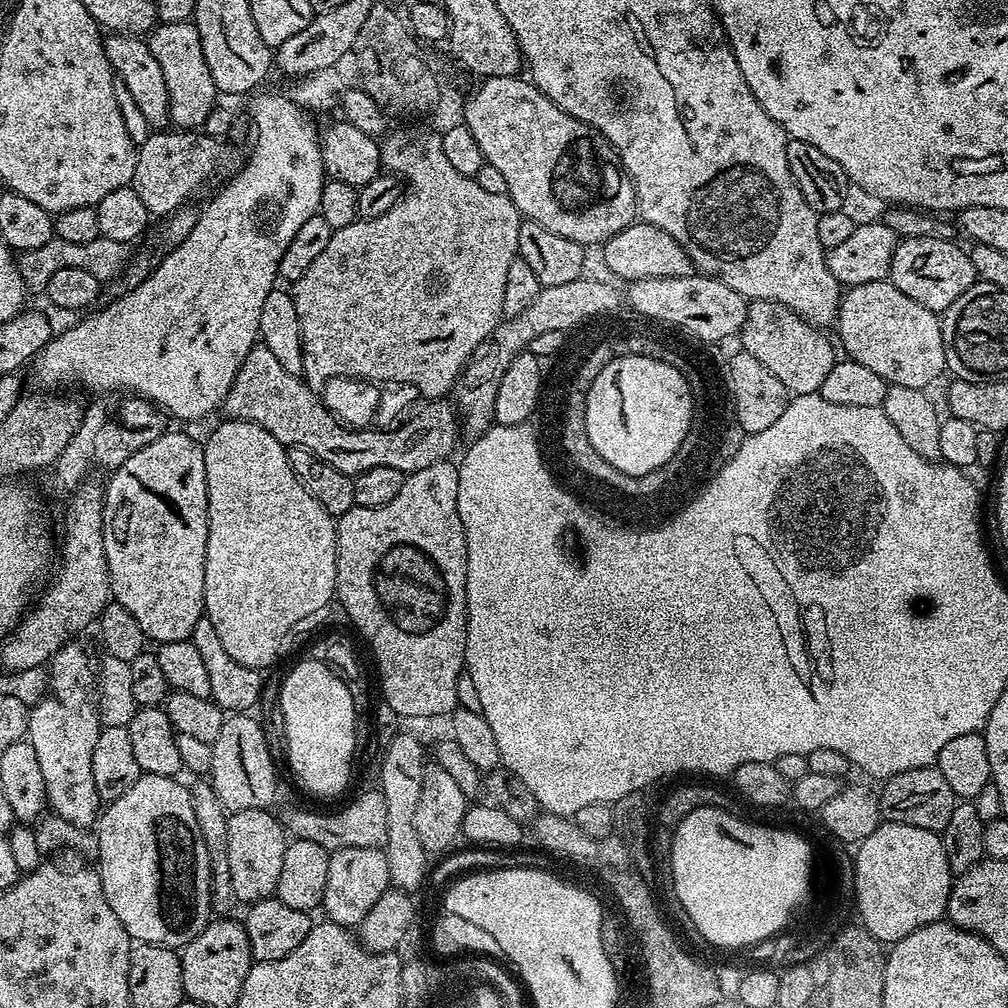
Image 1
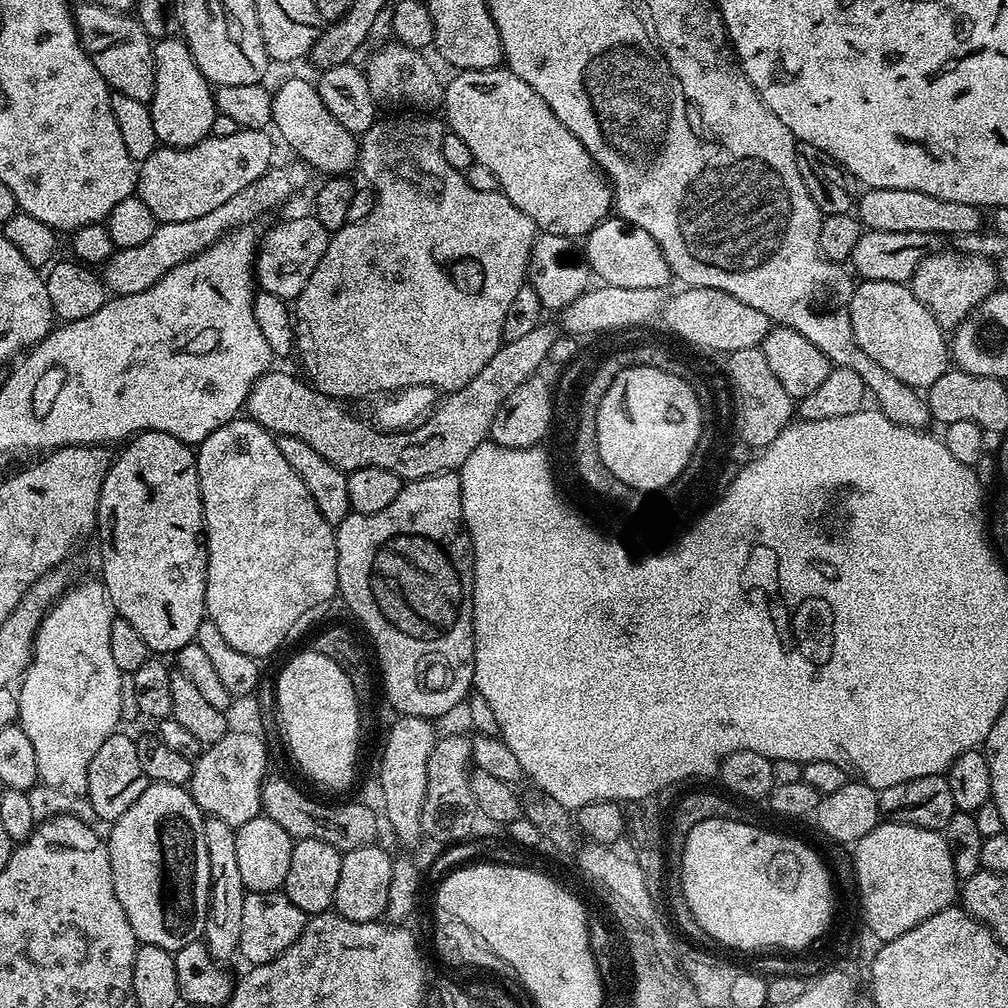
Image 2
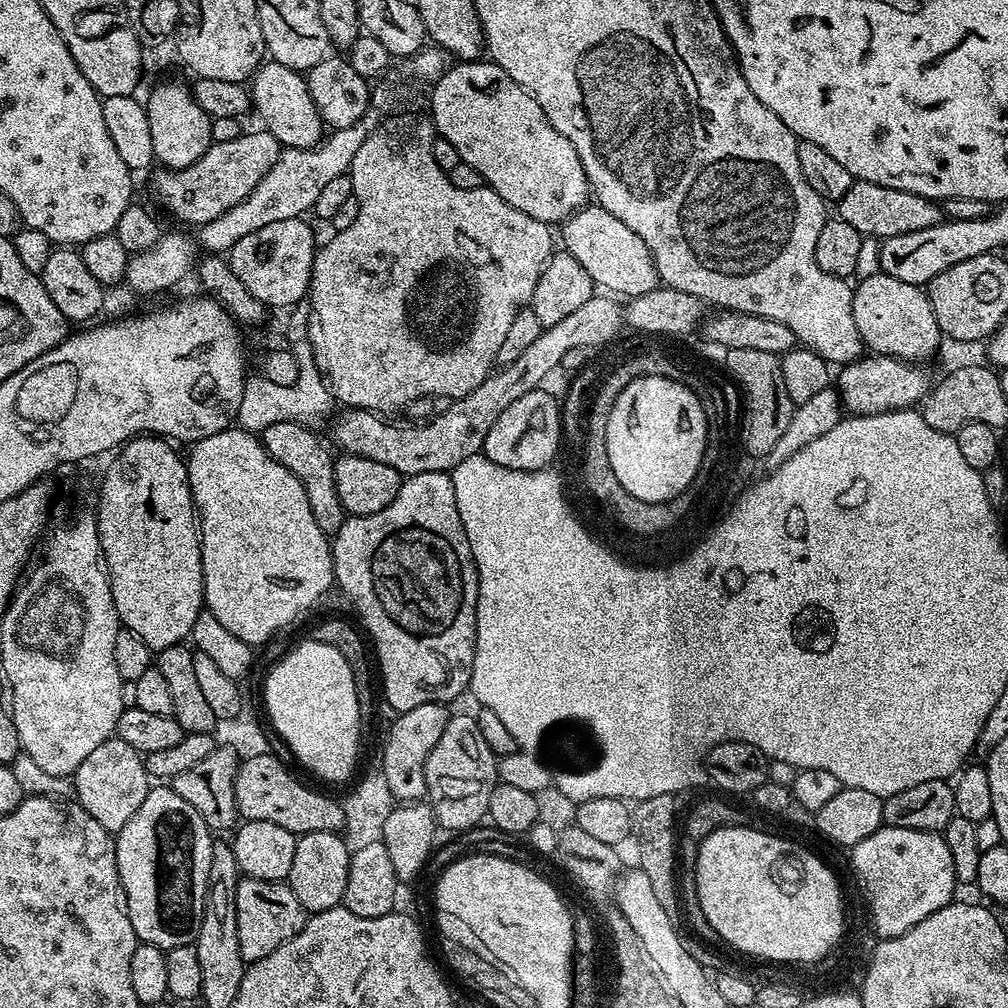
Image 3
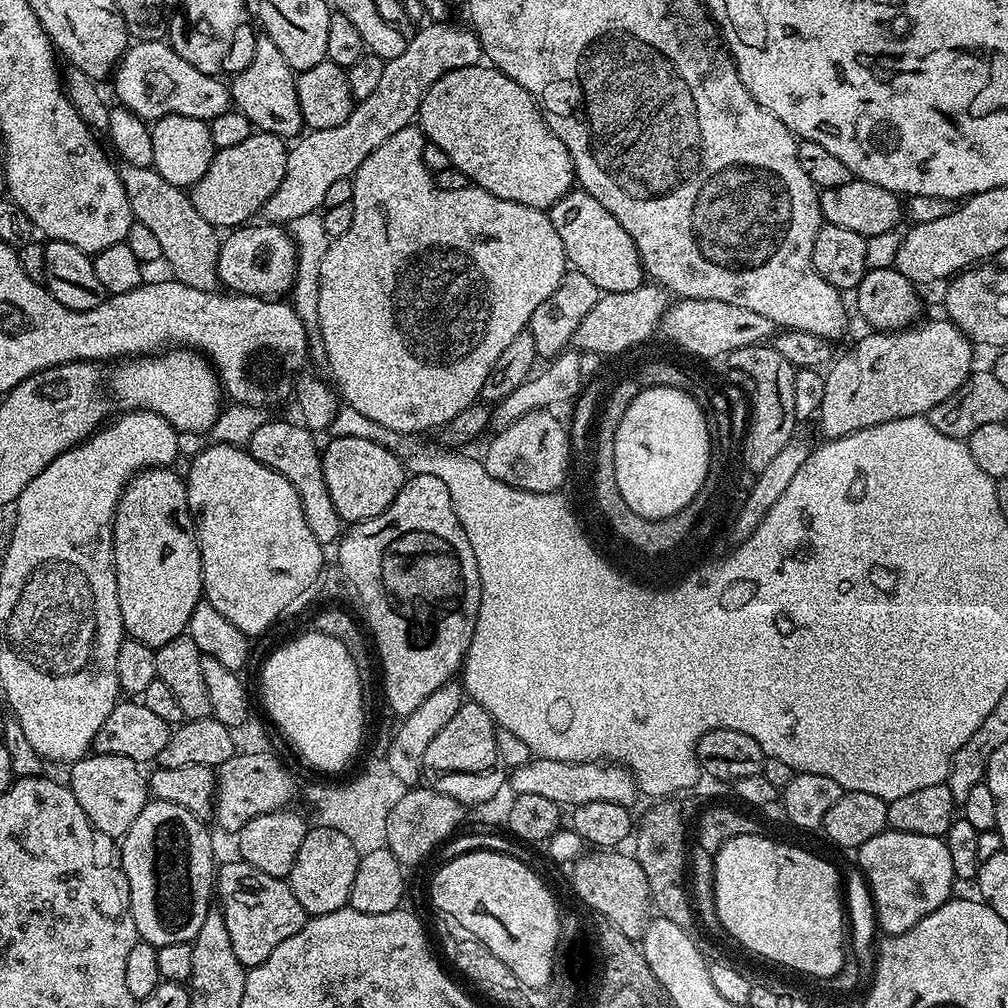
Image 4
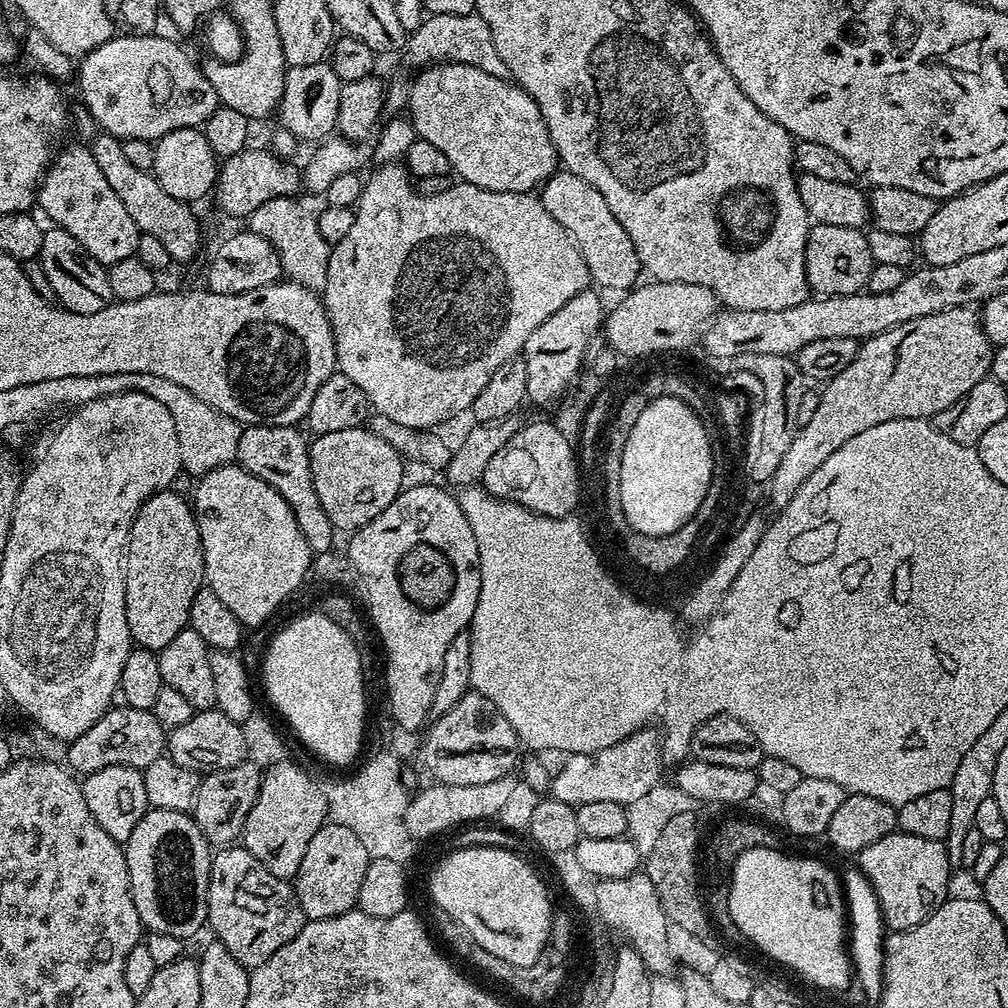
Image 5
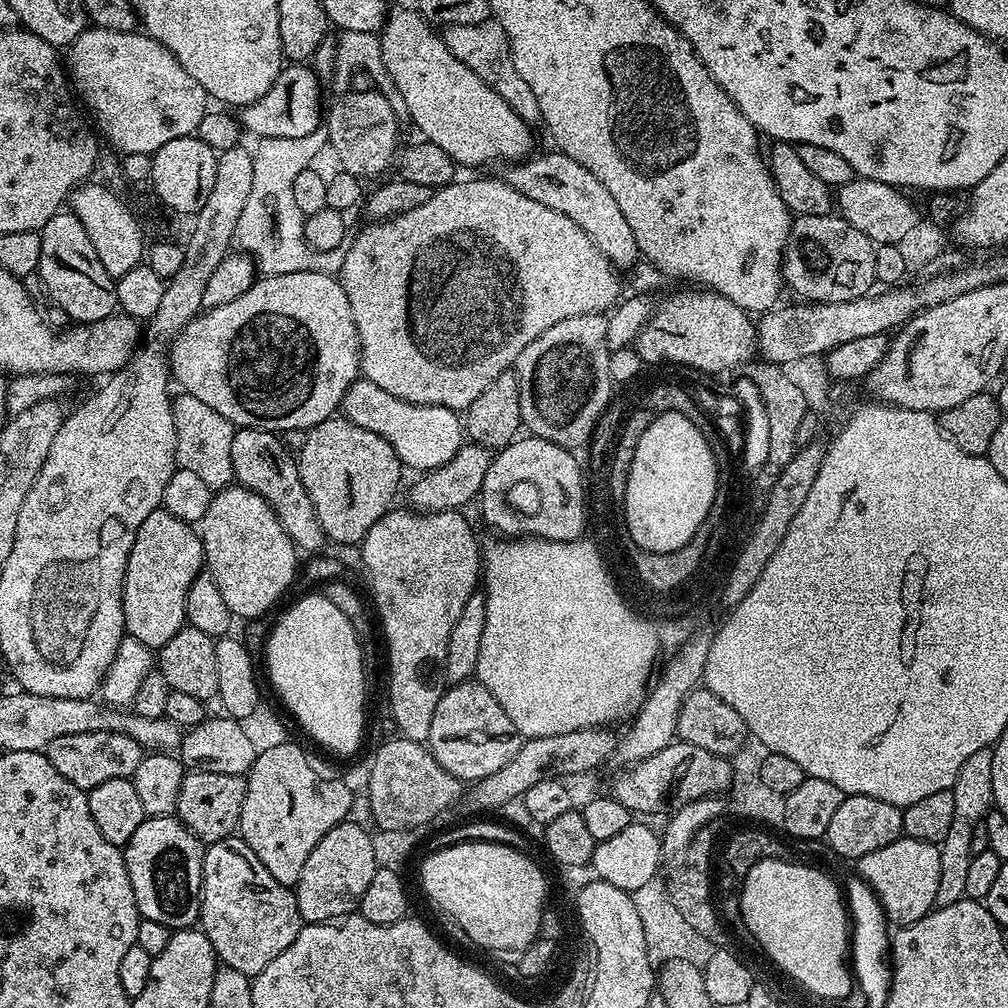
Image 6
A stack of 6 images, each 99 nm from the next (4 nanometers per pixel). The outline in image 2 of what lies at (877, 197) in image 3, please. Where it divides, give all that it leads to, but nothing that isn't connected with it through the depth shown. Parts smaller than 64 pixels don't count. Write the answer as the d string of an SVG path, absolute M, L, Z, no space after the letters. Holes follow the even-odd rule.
M868 188L859 193L854 212L861 225L870 232L913 232L955 238L979 232L986 224L985 213L976 205L934 198L930 194L922 194L922 190Z

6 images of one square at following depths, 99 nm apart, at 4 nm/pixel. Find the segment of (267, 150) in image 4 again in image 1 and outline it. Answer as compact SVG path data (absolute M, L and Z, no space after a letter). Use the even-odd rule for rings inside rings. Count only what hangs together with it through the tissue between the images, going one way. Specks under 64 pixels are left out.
M153 130L136 150L130 187L142 198L149 217L163 218L189 203L188 195L220 164L221 141L196 130Z

